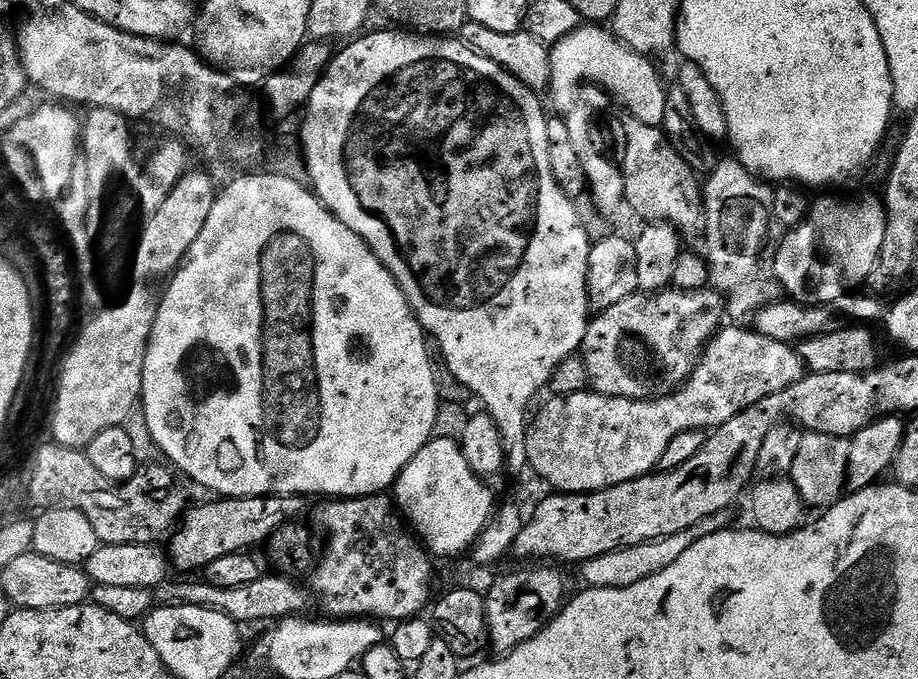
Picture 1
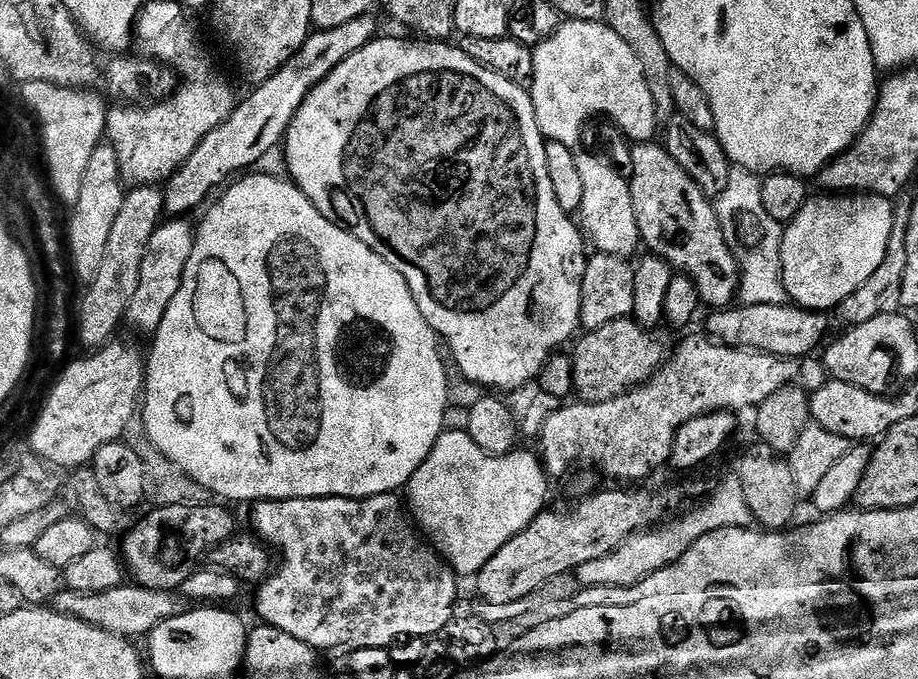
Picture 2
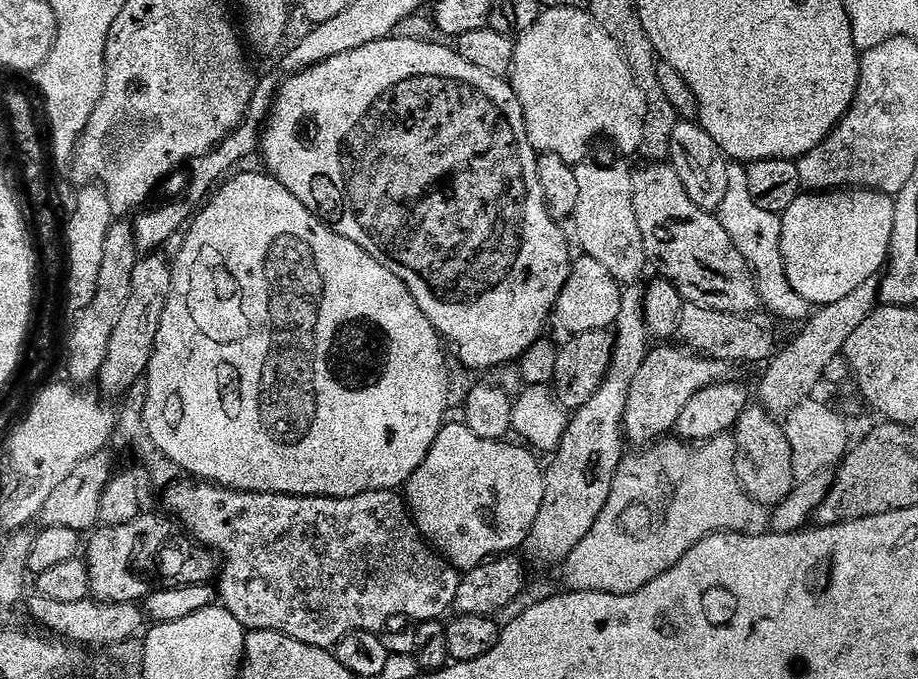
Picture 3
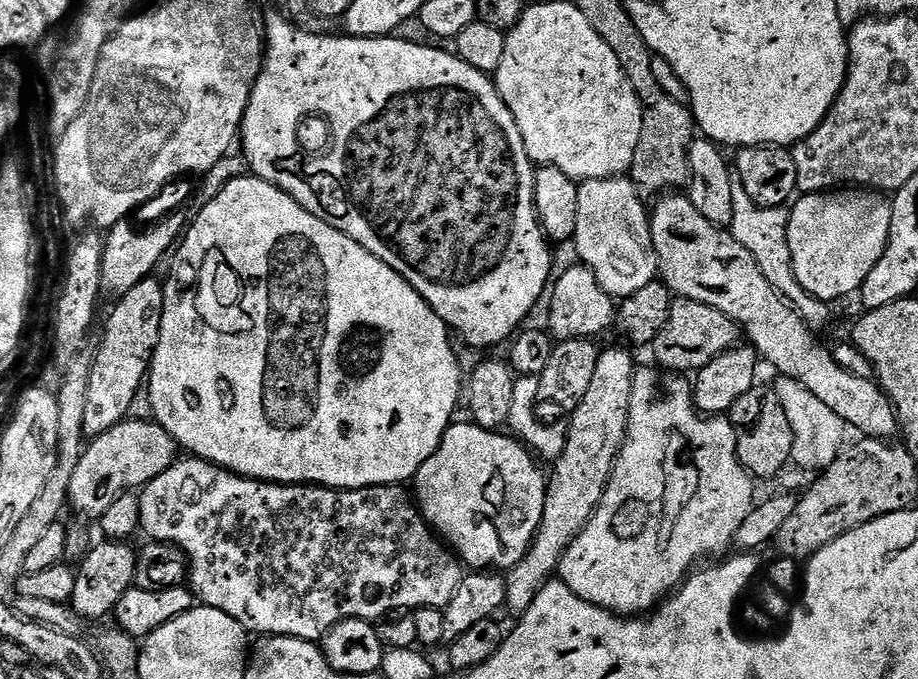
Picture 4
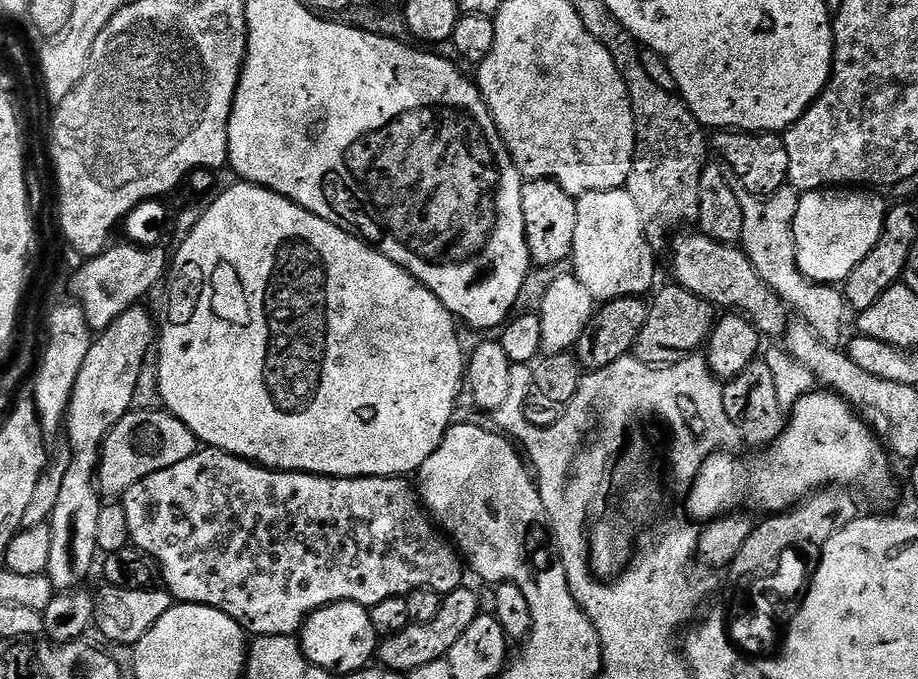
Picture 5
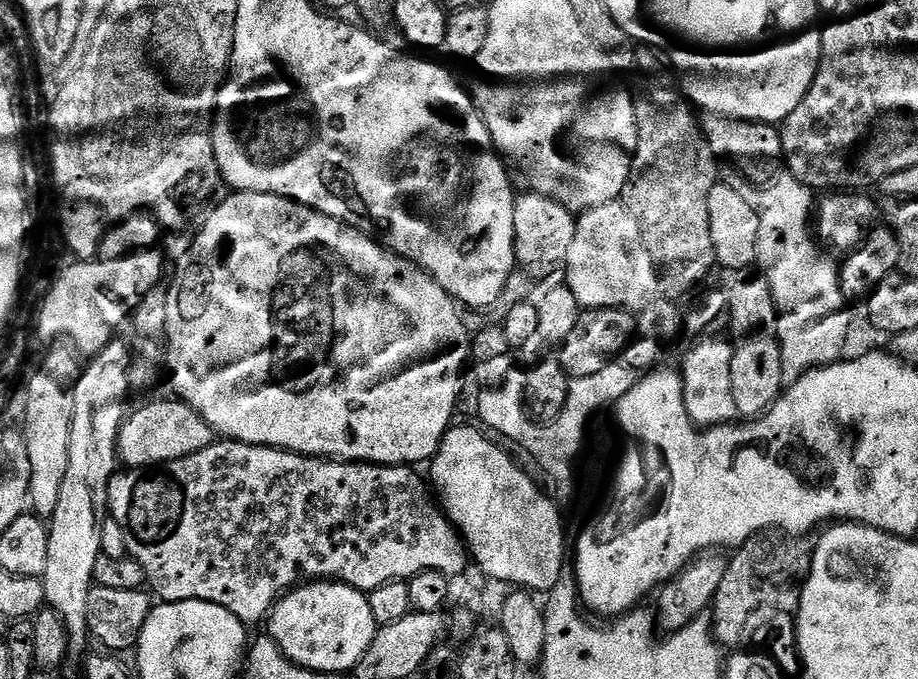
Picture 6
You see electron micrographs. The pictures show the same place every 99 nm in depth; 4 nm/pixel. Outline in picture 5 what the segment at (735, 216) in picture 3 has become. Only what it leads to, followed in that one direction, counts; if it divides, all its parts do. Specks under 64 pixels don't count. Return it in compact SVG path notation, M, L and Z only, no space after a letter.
M785 186L767 198L750 194L742 187L737 187L735 191L742 206L742 232L739 243L743 252L750 258L754 270L758 270L760 277L770 285L773 292L824 341L839 345L840 335L844 332L844 315L849 315L850 312L843 291L831 284L814 284L798 270L792 227L795 214L798 213L801 193L791 186Z

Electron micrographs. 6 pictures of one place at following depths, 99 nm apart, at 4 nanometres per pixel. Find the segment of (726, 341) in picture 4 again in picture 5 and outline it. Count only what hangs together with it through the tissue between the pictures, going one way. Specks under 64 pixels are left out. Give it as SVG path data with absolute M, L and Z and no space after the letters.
M669 282L658 292L651 297L646 326L642 326L642 334L638 334L634 355L653 366L677 364L707 345L714 325L714 308L675 282Z

